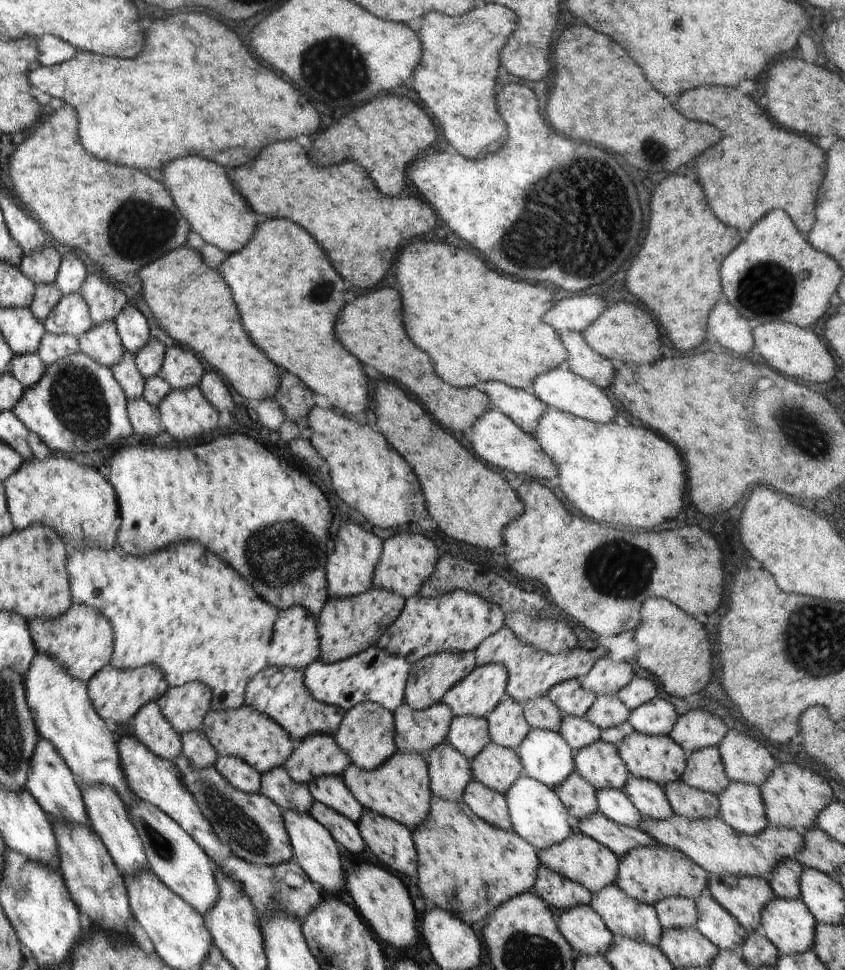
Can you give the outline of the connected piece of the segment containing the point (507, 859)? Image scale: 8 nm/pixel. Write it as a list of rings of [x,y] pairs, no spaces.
[[[432,794],[430,812],[420,827],[411,831],[417,850],[417,876],[422,896],[438,908],[458,916],[466,924],[486,922],[486,918],[506,900],[528,892],[534,886],[540,866],[537,851],[516,832],[500,830],[478,818],[462,800],[442,800]]]

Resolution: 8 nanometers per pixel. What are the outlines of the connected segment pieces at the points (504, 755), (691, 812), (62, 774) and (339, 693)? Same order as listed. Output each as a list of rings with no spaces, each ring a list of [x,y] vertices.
[[[494,741],[475,756],[471,761],[473,780],[482,782],[494,792],[506,794],[512,784],[524,774],[520,757],[506,746],[500,746]]]
[[[683,779],[668,782],[663,788],[666,800],[674,813],[688,820],[714,818],[719,816],[720,801],[717,795],[688,786]]]
[[[40,738],[36,744],[35,754],[32,755],[31,770],[24,786],[43,807],[51,822],[62,822],[62,824],[72,822],[90,827],[86,816],[87,805],[82,800],[83,794],[80,794],[80,788],[76,786],[74,775],[64,758],[56,752],[56,746],[46,738]]]
[[[370,646],[368,650],[350,656],[338,662],[322,662],[315,660],[304,669],[304,686],[312,694],[314,700],[340,707],[345,712],[362,702],[374,702],[391,713],[405,702],[405,688],[410,674],[408,660],[402,656],[394,656],[378,646]]]

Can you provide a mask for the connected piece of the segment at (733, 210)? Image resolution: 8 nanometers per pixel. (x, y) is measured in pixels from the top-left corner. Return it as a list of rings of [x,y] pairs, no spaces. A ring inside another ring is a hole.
[[[704,84],[704,86],[698,86],[696,90],[684,92],[680,96],[680,100],[674,104],[674,108],[682,116],[686,116],[690,120],[708,122],[722,132],[720,142],[696,158],[698,182],[704,188],[708,206],[712,208],[714,216],[720,222],[724,222],[726,226],[740,228],[740,230],[750,230],[768,210],[780,208],[792,218],[792,222],[800,230],[800,234],[804,238],[808,236],[808,232],[814,224],[814,206],[816,206],[818,186],[824,178],[824,152],[814,142],[780,128],[748,96],[740,94],[734,88]]]

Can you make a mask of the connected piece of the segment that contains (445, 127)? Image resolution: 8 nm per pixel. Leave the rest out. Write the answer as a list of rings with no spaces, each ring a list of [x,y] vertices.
[[[498,4],[474,8],[464,18],[438,12],[428,12],[422,18],[418,30],[422,58],[412,72],[412,88],[436,118],[448,144],[464,158],[480,158],[496,152],[506,136],[504,122],[494,106],[494,78],[498,52],[514,28],[514,12]]]

